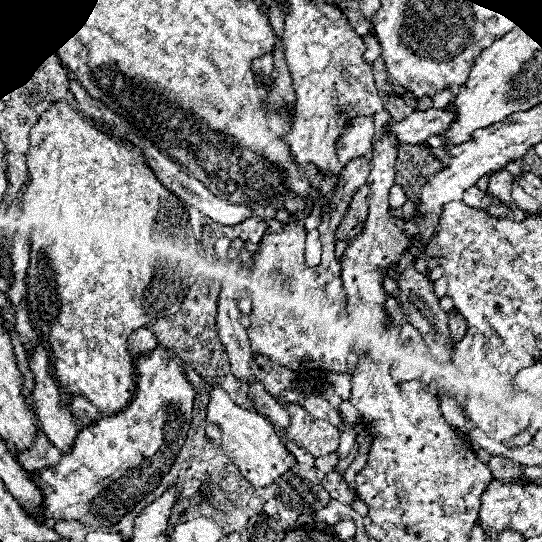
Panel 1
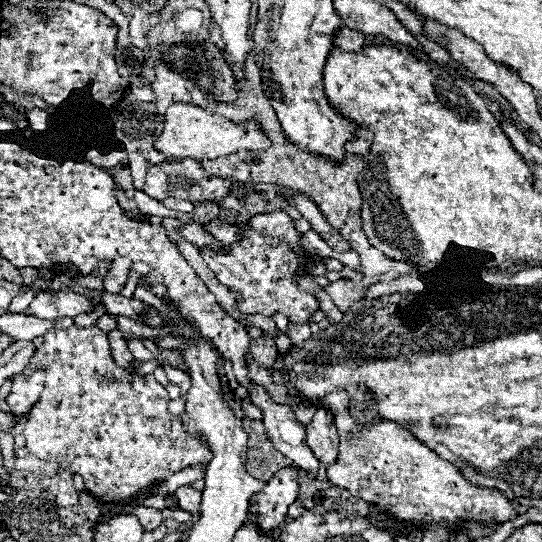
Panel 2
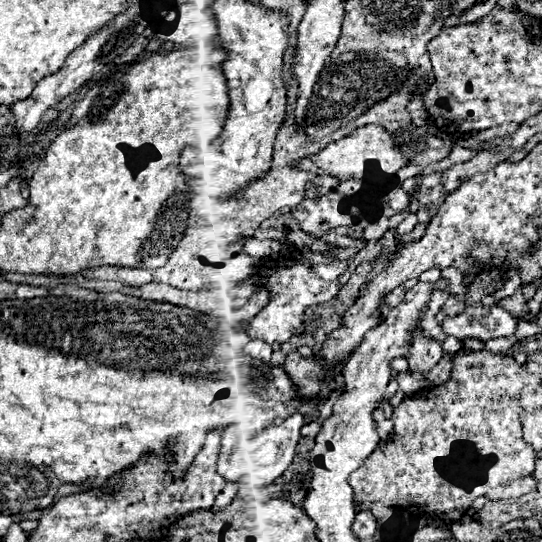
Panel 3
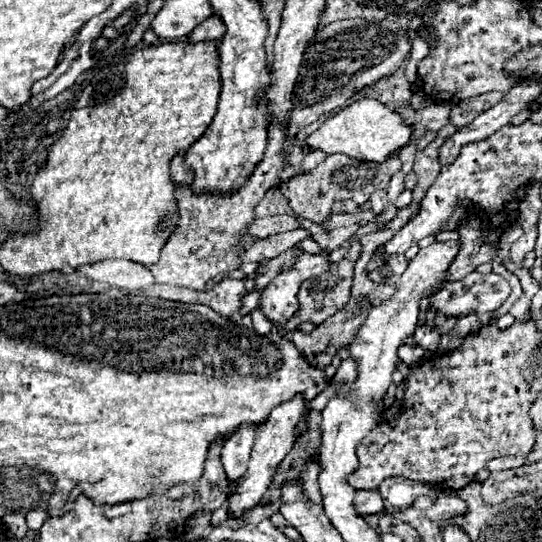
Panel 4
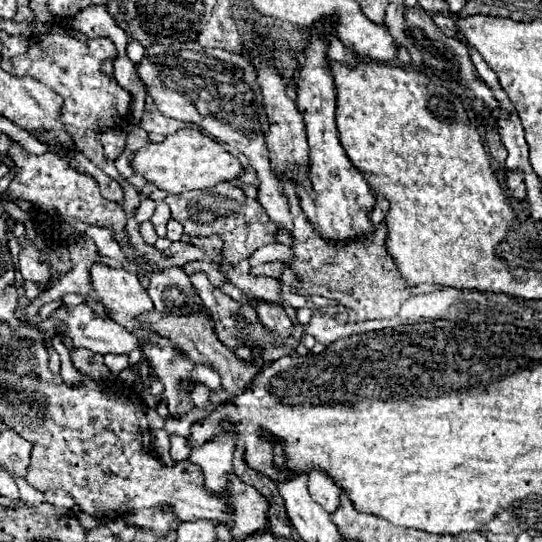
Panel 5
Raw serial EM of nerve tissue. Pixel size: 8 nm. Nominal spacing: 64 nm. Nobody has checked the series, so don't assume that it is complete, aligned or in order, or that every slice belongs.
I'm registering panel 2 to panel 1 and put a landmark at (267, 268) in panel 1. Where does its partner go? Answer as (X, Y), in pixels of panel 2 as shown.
(306, 277)

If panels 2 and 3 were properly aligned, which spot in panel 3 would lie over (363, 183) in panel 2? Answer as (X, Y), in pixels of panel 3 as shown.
(190, 191)

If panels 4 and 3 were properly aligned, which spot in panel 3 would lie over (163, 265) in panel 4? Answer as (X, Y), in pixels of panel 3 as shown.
(164, 269)

